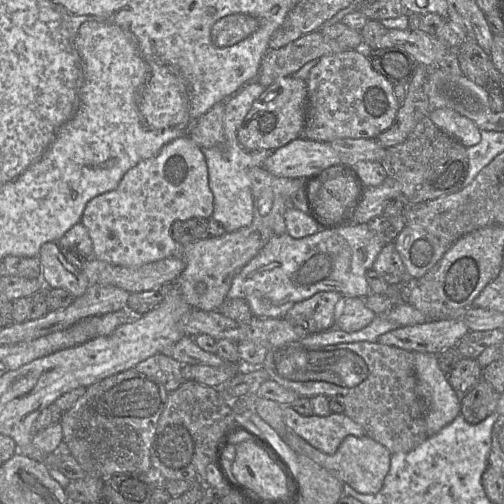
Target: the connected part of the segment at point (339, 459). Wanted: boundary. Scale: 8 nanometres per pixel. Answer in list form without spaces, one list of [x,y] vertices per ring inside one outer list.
[[[289,427],[284,438],[281,437],[281,439],[297,454],[309,457],[336,476],[340,481],[348,484],[355,491],[362,494],[377,493],[381,489],[384,478],[389,471],[391,459],[390,452],[384,445],[366,435],[363,437],[346,436],[337,451],[331,455],[325,454],[312,447]]]

